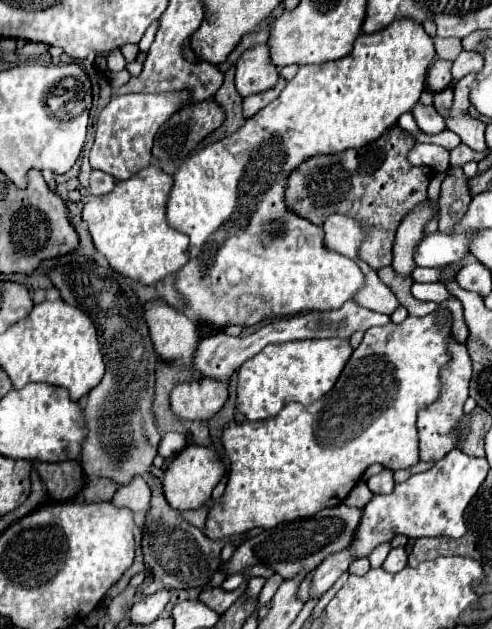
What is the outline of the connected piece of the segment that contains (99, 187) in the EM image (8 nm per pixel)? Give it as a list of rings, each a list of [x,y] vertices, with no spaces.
[[[92,171],[92,175],[90,175],[90,193],[92,195],[106,195],[114,189],[114,185],[116,185],[116,181],[110,175],[106,175],[102,171]]]

